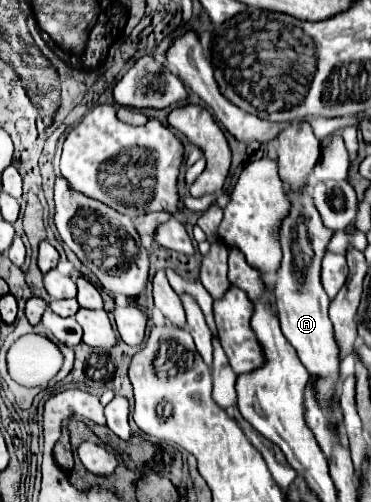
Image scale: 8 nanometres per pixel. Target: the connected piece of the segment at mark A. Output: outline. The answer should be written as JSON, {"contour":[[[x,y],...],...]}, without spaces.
{"contour":[[[297,192],[291,194],[291,212],[281,224],[281,248],[283,248],[283,262],[277,272],[275,280],[275,298],[277,298],[277,318],[281,322],[281,330],[289,344],[297,350],[297,356],[301,364],[307,368],[307,372],[315,378],[313,390],[317,404],[321,410],[331,410],[333,402],[339,394],[339,384],[343,382],[341,376],[341,358],[339,358],[339,346],[333,334],[333,324],[329,320],[329,298],[321,286],[319,270],[321,270],[321,258],[325,254],[325,246],[333,236],[333,230],[325,228],[319,212],[313,206],[311,192]]]}

